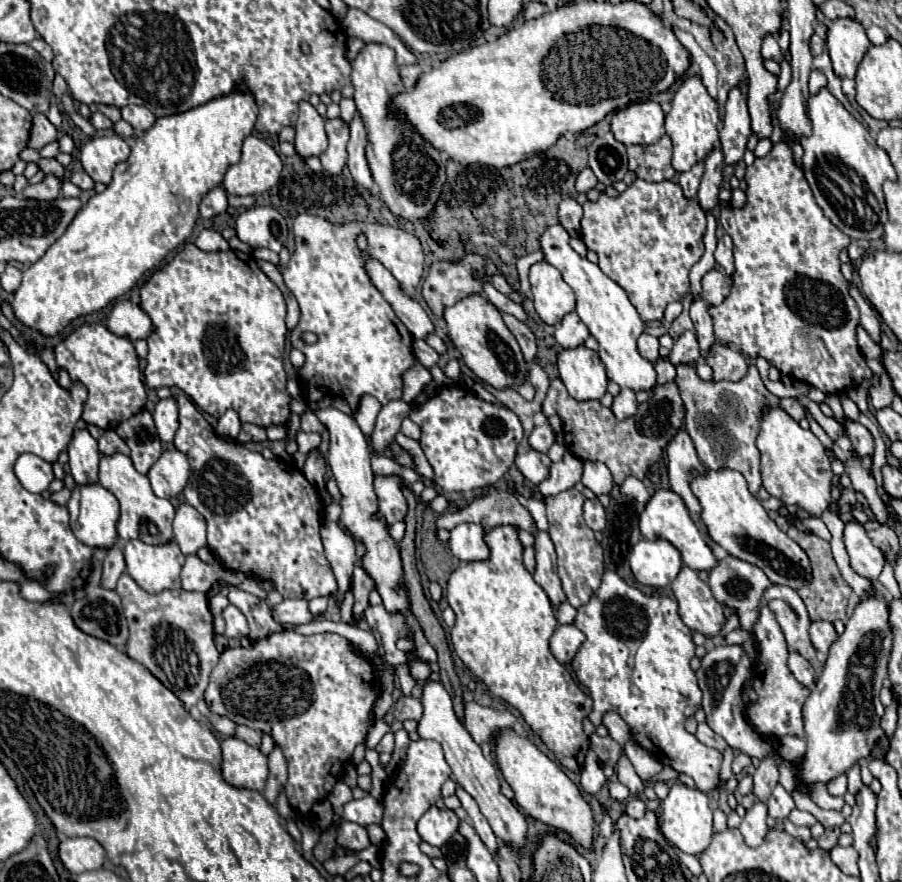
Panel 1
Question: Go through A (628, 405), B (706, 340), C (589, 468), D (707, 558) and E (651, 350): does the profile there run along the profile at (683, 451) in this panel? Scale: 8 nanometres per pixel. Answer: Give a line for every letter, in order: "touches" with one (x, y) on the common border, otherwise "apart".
A: apart
B: apart
C: apart
D: touches (688, 511)
E: apart

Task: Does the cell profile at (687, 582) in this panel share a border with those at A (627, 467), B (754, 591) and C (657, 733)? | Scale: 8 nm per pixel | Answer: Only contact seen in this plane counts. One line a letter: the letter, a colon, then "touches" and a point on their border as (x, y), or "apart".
A: apart
B: touches (713, 595)
C: touches (679, 615)

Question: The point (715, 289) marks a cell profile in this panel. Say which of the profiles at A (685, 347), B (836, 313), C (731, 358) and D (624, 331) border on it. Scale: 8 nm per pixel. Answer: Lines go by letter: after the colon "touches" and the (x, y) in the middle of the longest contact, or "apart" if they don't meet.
A: apart
B: touches (725, 297)
C: apart
D: apart

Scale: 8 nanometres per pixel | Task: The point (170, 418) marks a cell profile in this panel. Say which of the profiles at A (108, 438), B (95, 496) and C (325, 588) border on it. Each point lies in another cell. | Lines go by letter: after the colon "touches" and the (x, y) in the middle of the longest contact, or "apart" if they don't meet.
A: apart
B: apart
C: touches (177, 420)

